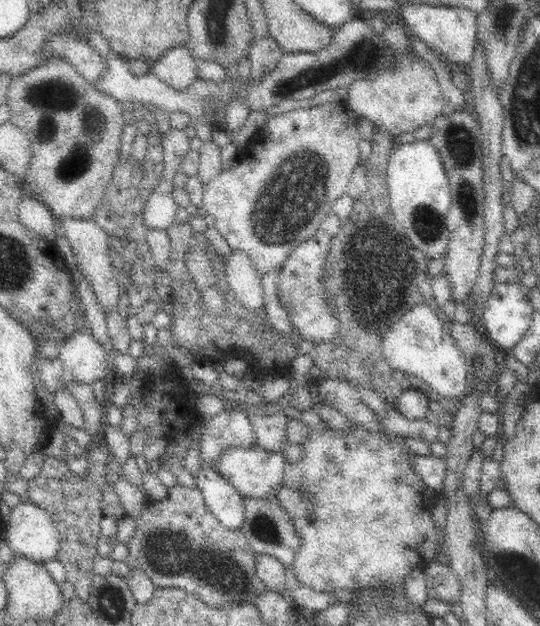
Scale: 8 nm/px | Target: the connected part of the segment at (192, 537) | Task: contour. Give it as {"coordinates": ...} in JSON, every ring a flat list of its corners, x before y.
{"coordinates":[[176,486,169,490,170,496,164,502,147,502,144,516,136,522,137,529,129,540,128,566,138,567,152,579,157,588,180,588,195,594,208,605,219,605,229,600,254,601,260,593,264,593,266,585,256,574,253,567,254,550,247,543,244,533,240,530,228,530,220,524,216,515,210,511,198,488]]}

